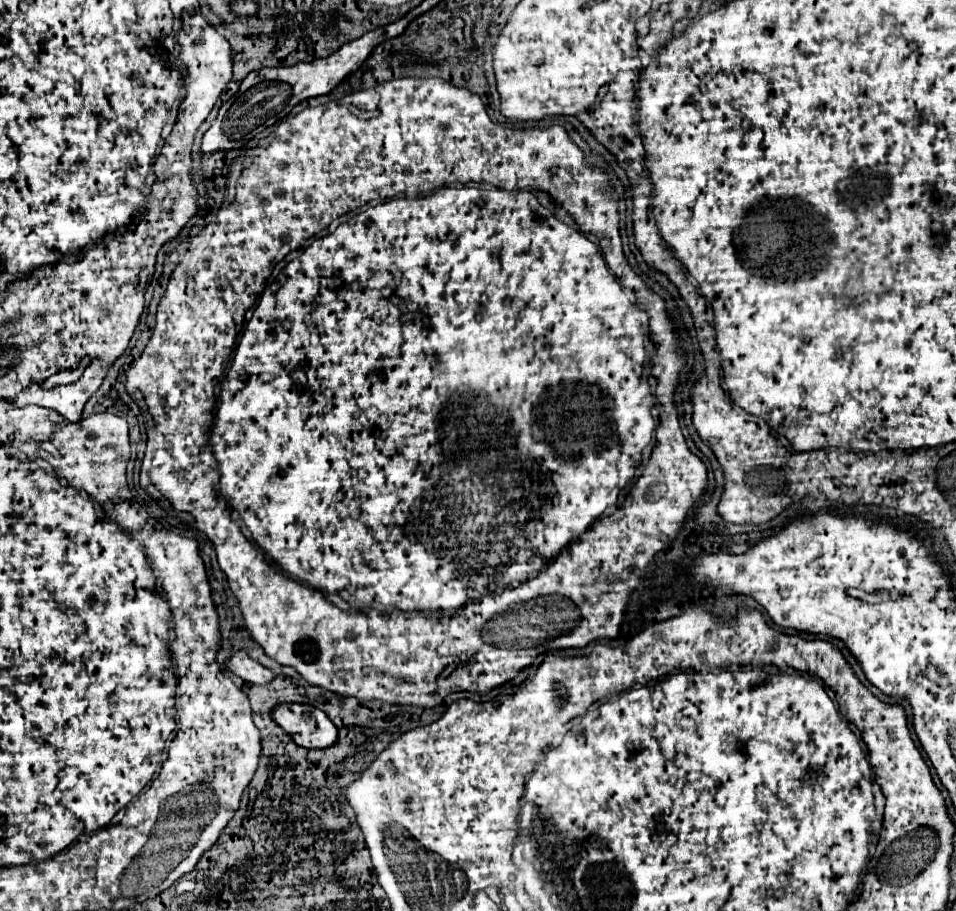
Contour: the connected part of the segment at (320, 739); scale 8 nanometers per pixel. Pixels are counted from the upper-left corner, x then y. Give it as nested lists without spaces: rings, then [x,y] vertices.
[[[287,703],[273,711],[273,719],[283,727],[297,745],[307,749],[325,749],[337,743],[337,727],[321,709],[311,705]]]

